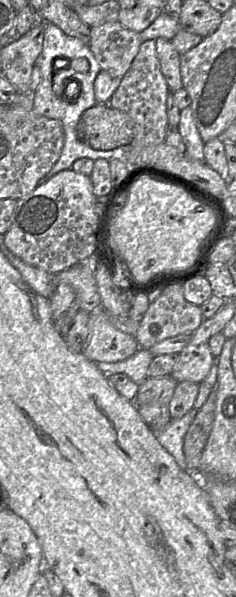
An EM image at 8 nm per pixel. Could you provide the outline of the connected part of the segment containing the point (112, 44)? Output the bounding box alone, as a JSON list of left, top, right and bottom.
[88,21,142,79]

